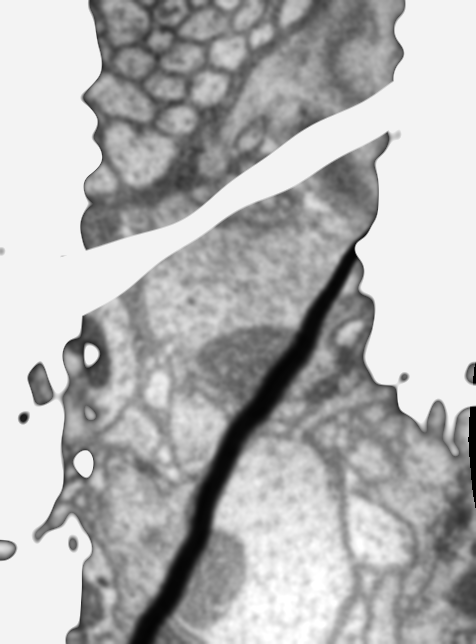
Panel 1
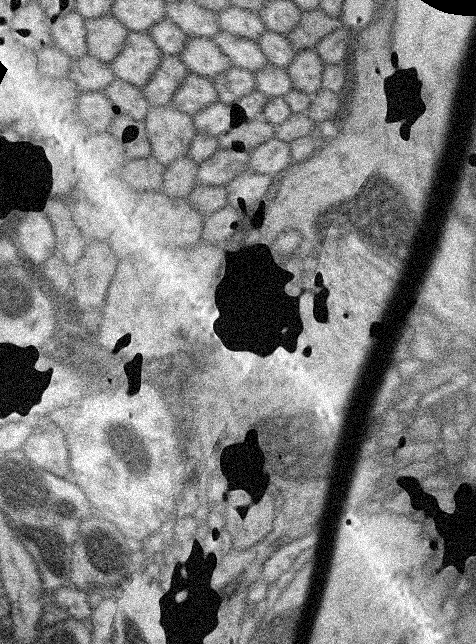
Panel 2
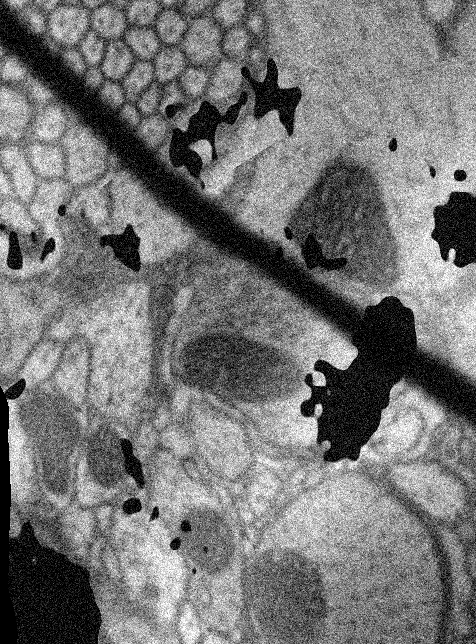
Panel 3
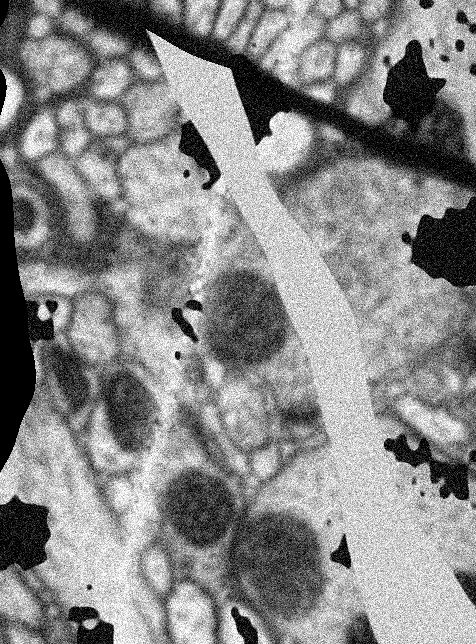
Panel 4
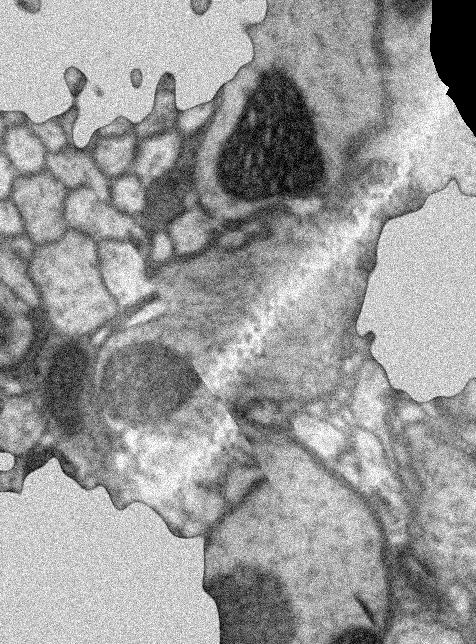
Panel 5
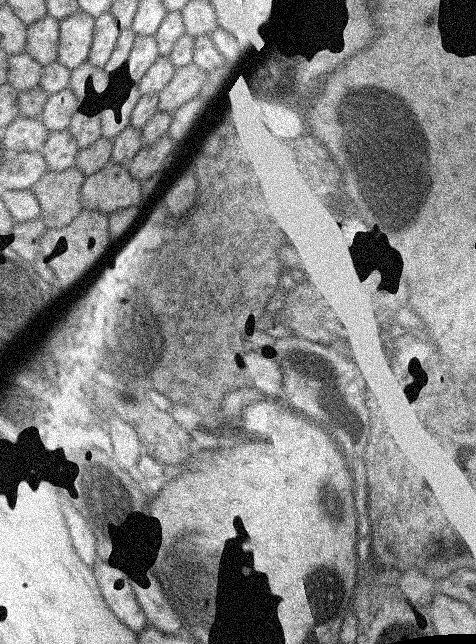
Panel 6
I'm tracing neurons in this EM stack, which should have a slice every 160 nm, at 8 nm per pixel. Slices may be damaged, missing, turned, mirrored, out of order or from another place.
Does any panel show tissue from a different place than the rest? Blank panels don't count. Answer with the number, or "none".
none

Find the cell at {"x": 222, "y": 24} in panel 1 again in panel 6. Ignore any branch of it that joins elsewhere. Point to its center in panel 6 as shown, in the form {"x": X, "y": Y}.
{"x": 186, "y": 81}

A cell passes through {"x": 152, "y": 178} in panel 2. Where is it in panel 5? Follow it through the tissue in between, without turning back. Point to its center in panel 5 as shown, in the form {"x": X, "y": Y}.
{"x": 72, "y": 167}

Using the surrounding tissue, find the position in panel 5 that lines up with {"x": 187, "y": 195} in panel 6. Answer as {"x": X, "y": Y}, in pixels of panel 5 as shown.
{"x": 188, "y": 254}

